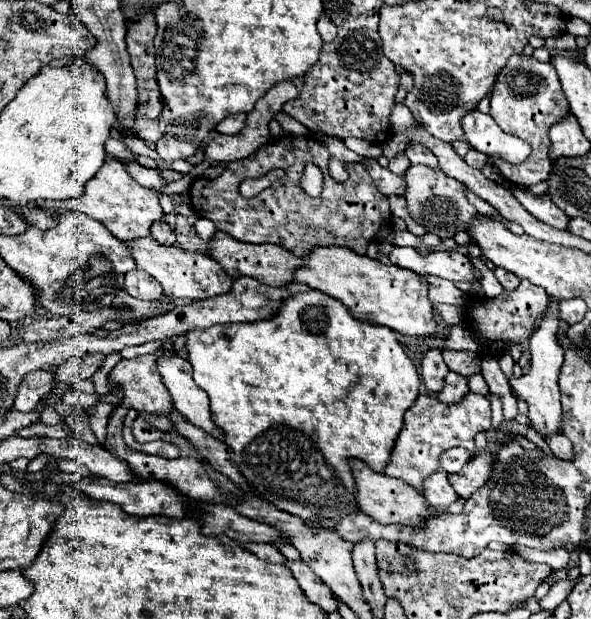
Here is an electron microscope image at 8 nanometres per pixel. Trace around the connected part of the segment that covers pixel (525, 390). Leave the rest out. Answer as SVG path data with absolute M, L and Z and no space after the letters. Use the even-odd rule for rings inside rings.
M551 300L547 316L541 320L537 332L529 340L529 354L531 354L531 368L527 376L513 378L511 386L517 390L517 394L529 404L529 426L541 436L551 438L553 434L561 434L561 400L559 400L559 386L557 386L557 374L563 362L563 350L557 344L557 300Z

